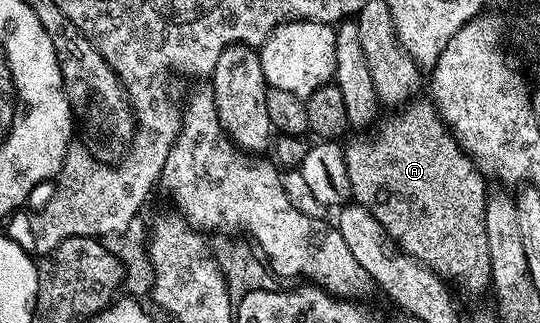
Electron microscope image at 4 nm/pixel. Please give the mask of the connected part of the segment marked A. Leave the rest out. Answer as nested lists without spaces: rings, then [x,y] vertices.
[[[421,99],[406,103],[398,111],[402,111],[398,116],[389,116],[385,121],[382,119],[376,125],[377,141],[353,140],[344,145],[352,199],[375,214],[383,230],[387,230],[389,237],[396,240],[408,256],[414,256],[442,280],[454,285],[457,283],[463,291],[477,296],[484,288],[486,291],[490,287],[493,278],[485,225],[487,180],[461,148],[461,143],[453,137],[449,127],[442,122],[437,107],[428,99]]]

